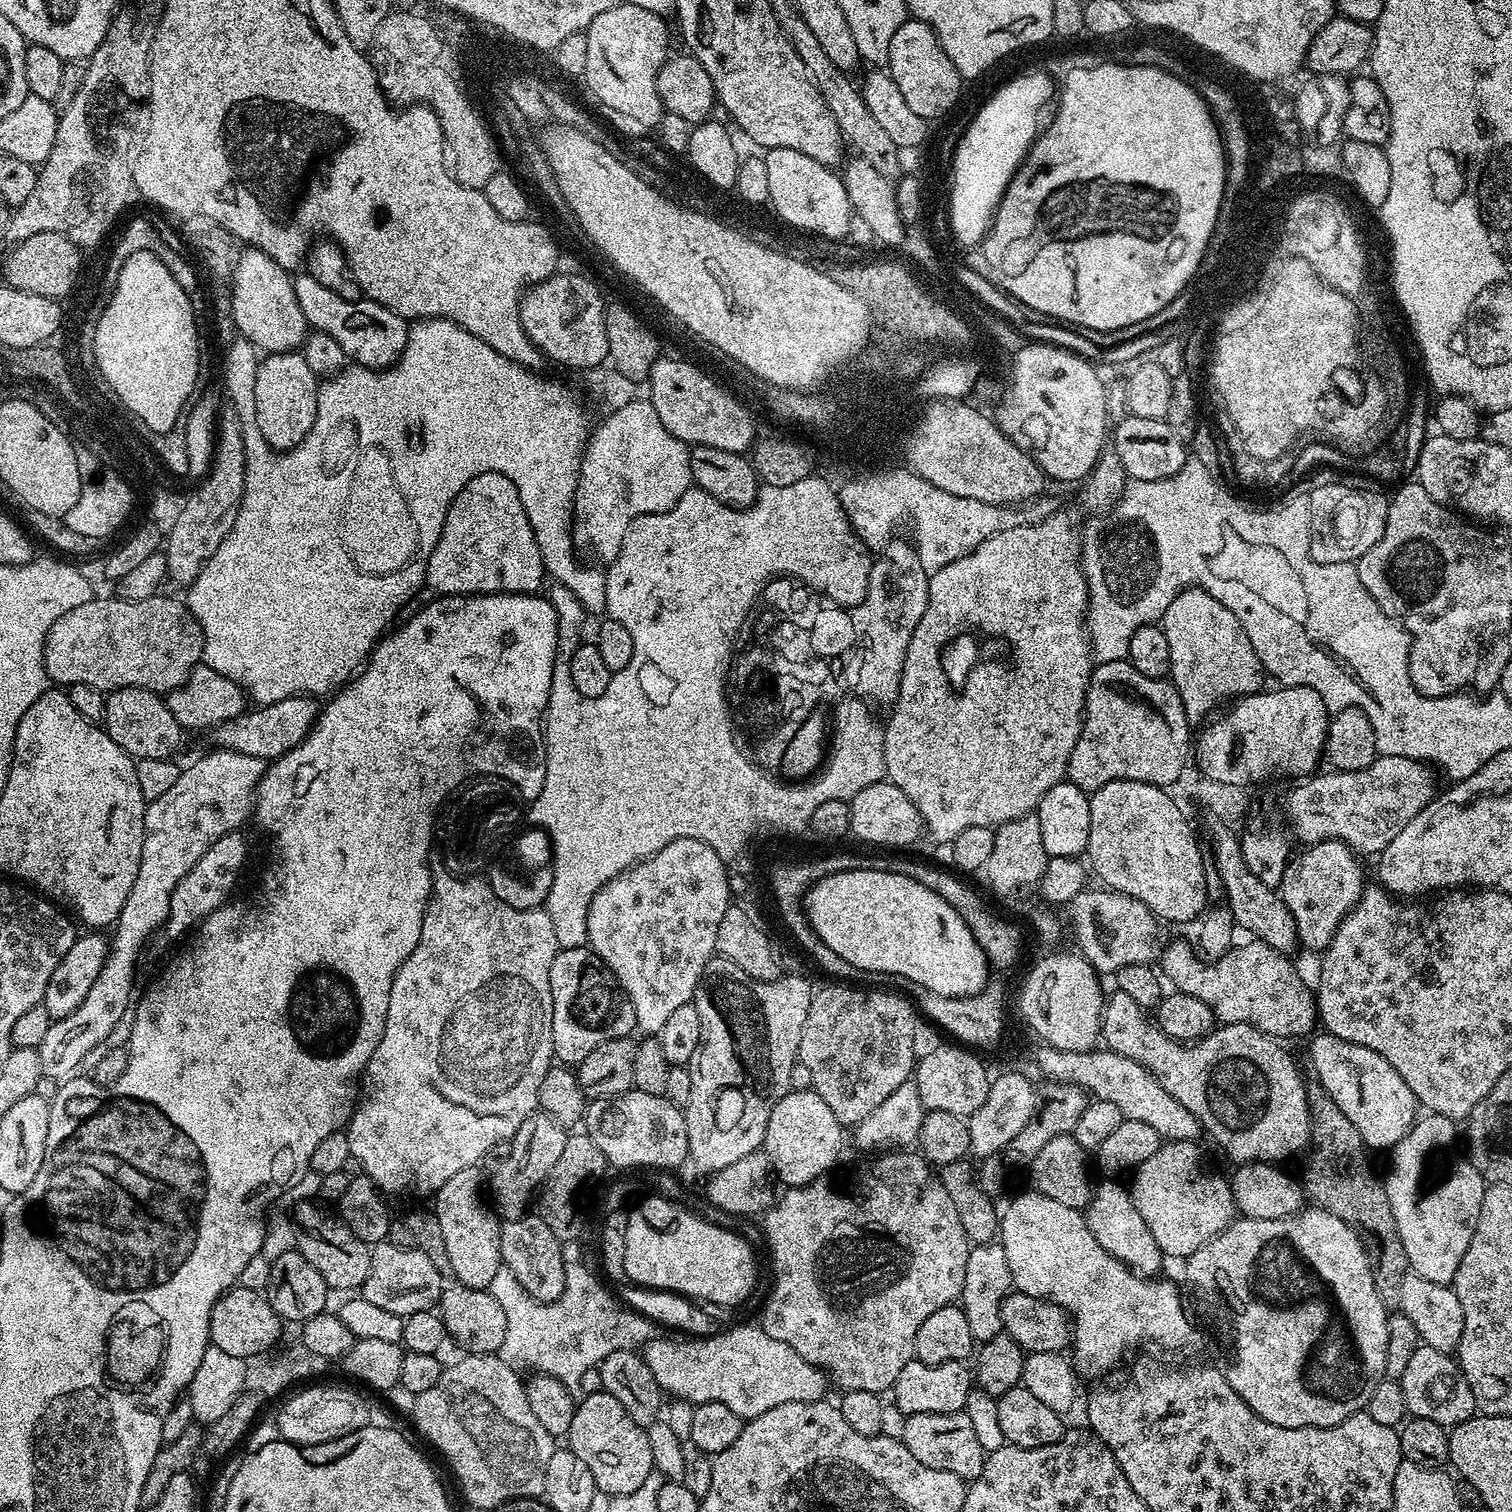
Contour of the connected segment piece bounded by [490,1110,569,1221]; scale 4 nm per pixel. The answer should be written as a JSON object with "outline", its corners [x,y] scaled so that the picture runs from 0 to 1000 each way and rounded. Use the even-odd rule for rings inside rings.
{"outline":[[[356,734],[350,737],[335,757],[336,765],[331,769],[328,772],[328,776],[325,778],[325,794],[324,791],[324,796],[327,800],[329,805],[331,808],[342,807],[345,806],[350,801],[349,796],[353,796],[353,789],[359,784],[360,779],[364,776],[364,774],[366,774],[366,771],[369,769],[369,766],[372,764],[372,759],[374,759],[376,749],[374,748],[374,744],[368,743],[366,739],[364,739],[361,736]]]}

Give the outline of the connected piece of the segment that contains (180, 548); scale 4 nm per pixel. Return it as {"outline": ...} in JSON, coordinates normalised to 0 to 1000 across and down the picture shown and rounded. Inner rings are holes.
{"outline":[[[152,270],[147,271],[144,278],[144,288],[142,290],[142,302],[140,310],[136,316],[130,321],[128,326],[126,325],[123,335],[117,343],[116,349],[110,353],[108,366],[110,369],[110,376],[113,384],[125,388],[133,378],[136,376],[144,361],[149,357],[149,354],[154,350],[155,343],[159,336],[160,327],[162,324],[162,290],[160,289],[160,283],[158,275]]]}

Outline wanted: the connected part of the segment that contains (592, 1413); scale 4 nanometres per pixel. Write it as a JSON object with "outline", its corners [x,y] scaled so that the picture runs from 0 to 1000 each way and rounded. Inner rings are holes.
{"outline":[[[402,921],[386,923],[380,929],[379,940],[374,949],[374,955],[392,976],[395,987],[403,991],[417,988],[433,974],[430,951],[414,932]]]}

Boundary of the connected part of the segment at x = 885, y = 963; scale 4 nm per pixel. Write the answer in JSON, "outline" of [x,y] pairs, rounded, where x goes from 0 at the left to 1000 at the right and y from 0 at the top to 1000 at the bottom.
{"outline":[[[575,574],[550,577],[534,588],[530,603],[541,620],[570,644],[597,644],[597,647],[618,655],[618,657],[632,661],[647,657],[653,651],[655,638],[649,626],[647,626],[644,618],[642,618],[642,612],[639,612],[628,597],[620,594],[620,591],[606,580]]]}

